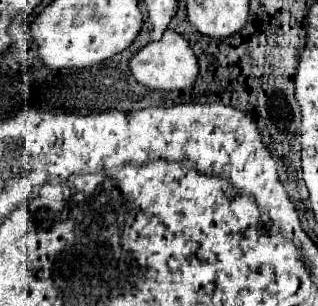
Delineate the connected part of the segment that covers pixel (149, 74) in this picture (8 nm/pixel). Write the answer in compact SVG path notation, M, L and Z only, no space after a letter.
M166 29L160 41L148 43L136 55L132 55L130 73L134 75L134 79L138 83L142 83L150 89L162 89L162 91L184 89L194 83L194 79L198 75L198 61L196 61L194 51L188 45L188 41L180 33Z

